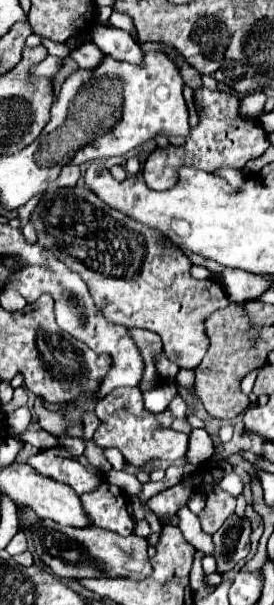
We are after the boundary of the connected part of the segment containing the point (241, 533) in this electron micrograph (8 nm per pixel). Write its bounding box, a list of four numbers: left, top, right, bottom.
[212,515,250,575]

